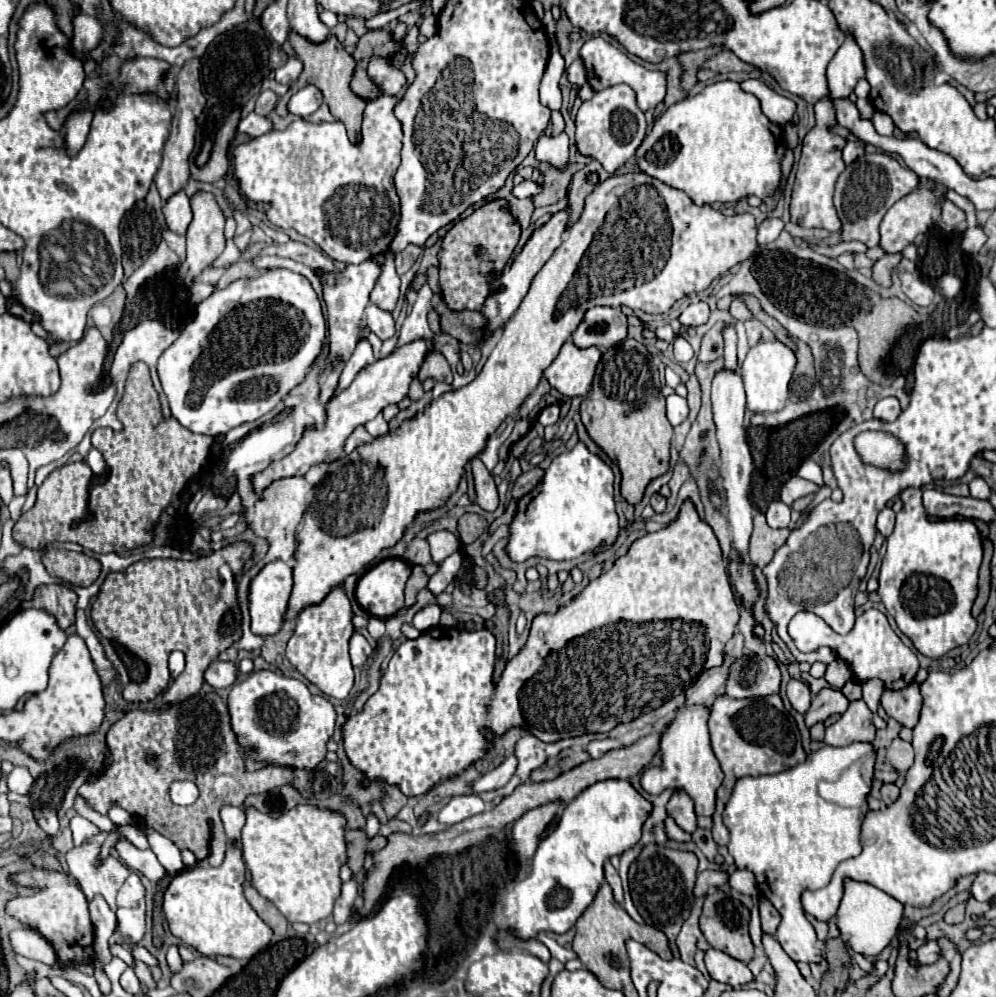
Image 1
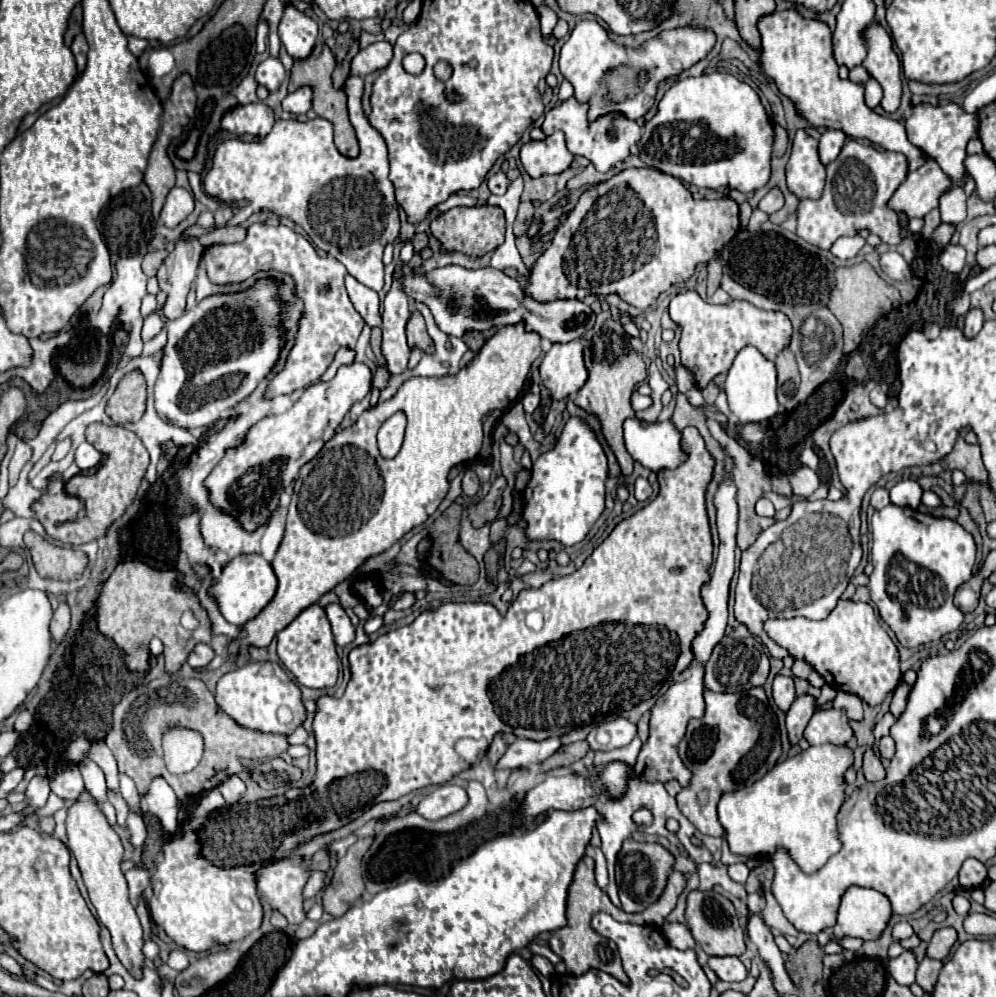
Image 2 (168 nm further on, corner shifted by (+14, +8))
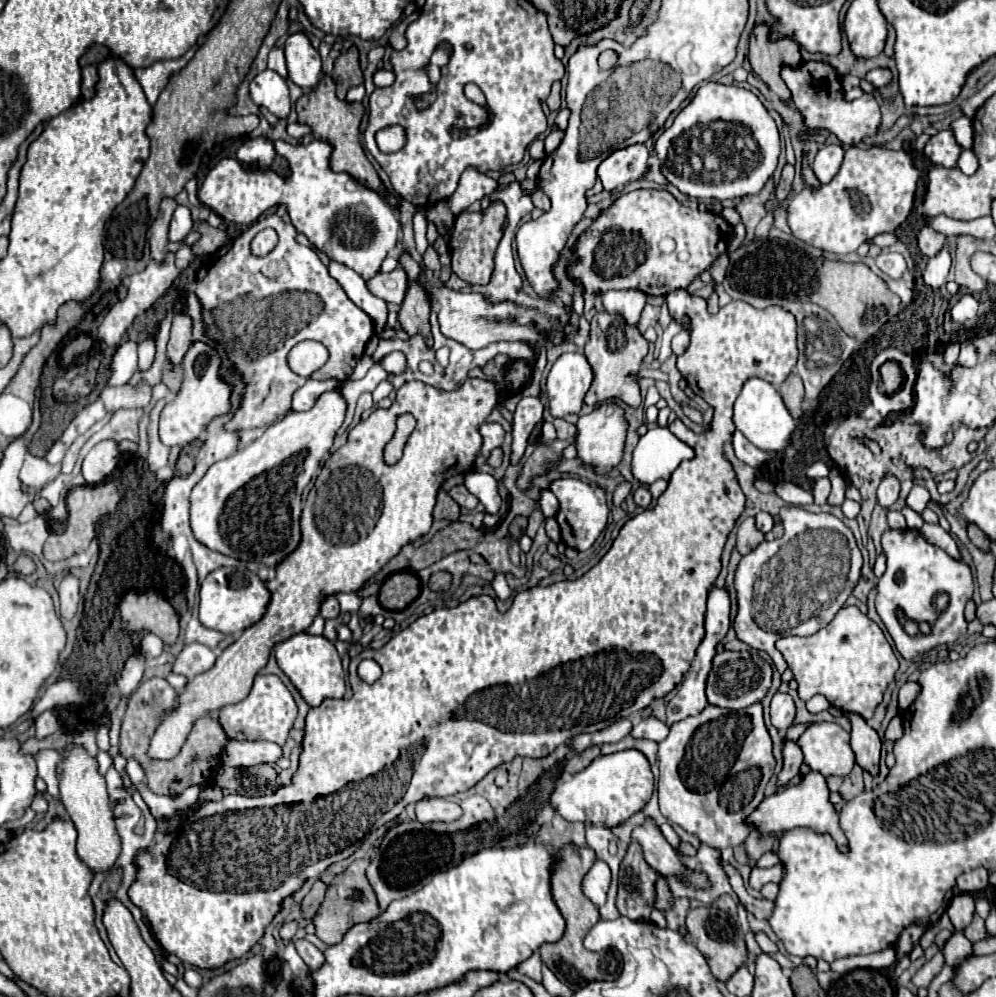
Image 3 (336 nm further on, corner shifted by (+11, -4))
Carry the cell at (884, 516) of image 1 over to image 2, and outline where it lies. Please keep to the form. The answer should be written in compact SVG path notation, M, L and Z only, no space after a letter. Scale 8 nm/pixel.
M877 487L875 491L873 491L873 495L871 495L871 505L875 507L875 509L883 509L883 507L887 507L891 501L889 501L889 489L885 489L885 487Z

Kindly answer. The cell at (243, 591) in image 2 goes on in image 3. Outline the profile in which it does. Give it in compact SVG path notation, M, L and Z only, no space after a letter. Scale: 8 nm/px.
M220 567L212 571L202 587L200 587L200 621L202 625L216 629L224 635L244 631L248 625L254 625L264 617L264 609L268 607L272 593L268 593L268 587L260 577L246 567Z

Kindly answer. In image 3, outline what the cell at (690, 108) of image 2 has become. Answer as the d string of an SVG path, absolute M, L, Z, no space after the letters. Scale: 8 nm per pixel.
M704 83L696 91L694 99L674 117L672 127L668 127L654 143L656 157L664 163L662 175L678 187L684 195L696 199L736 199L746 195L758 195L766 181L772 177L778 153L780 153L780 139L778 129L766 107L760 99L736 85L722 85L722 83Z

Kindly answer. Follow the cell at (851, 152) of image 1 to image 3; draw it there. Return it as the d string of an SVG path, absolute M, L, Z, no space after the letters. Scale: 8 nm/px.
M824 145L818 151L818 155L814 157L812 169L820 179L820 183L830 183L834 179L834 175L842 165L842 157L844 157L844 149L840 145Z

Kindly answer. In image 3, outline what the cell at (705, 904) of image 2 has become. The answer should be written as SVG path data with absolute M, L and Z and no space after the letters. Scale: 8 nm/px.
M696 907L688 911L686 917L686 929L690 935L690 941L698 947L698 951L706 957L710 971L716 979L726 981L738 967L746 963L746 943L744 943L744 933L740 925L728 917L726 911L718 907Z

